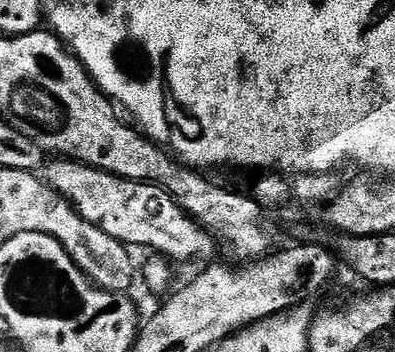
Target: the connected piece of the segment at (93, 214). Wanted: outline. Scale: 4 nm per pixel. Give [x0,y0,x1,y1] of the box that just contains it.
[44,157,219,261]

